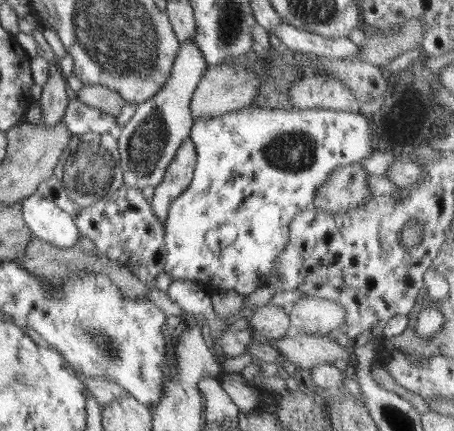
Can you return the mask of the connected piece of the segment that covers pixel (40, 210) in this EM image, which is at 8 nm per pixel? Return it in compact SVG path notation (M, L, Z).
M39 192L22 200L22 216L34 237L60 248L79 244L80 230L74 218Z

